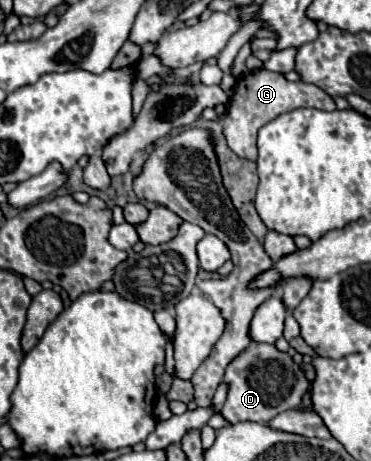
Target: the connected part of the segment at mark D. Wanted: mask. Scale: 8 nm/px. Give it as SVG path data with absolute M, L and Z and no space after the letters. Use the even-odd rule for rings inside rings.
M252 342L238 358L230 362L224 374L224 382L230 382L230 390L220 414L230 424L242 420L266 424L280 412L298 408L304 388L308 386L304 374L300 372L300 366L294 364L286 352L276 350L274 344L256 344L256 342Z

